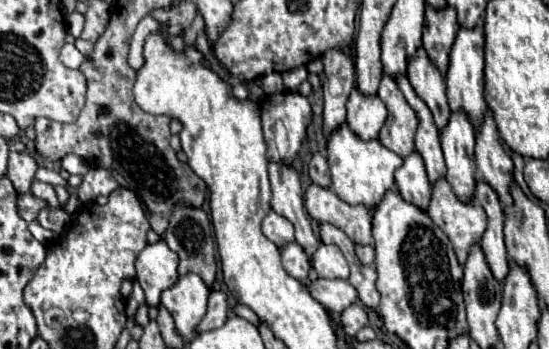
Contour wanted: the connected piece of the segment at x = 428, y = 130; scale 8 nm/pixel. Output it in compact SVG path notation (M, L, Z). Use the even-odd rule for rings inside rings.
M398 75L396 81L398 81L406 101L410 103L410 107L416 111L416 115L420 119L420 125L418 125L418 131L416 131L416 151L422 155L422 159L426 163L430 183L434 183L436 179L446 175L446 165L444 165L444 155L442 155L442 149L440 149L440 135L438 135L436 123L432 119L432 113L430 113L428 105L412 89L408 77Z

